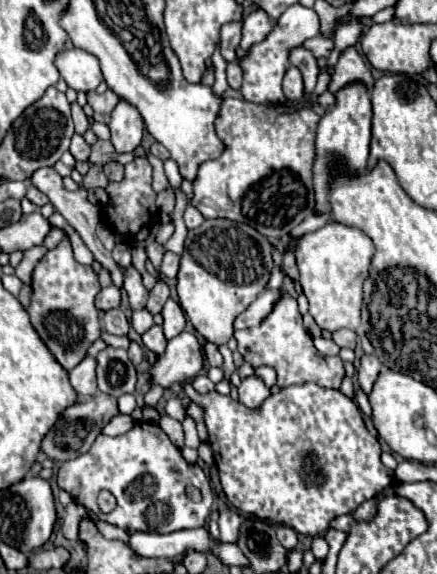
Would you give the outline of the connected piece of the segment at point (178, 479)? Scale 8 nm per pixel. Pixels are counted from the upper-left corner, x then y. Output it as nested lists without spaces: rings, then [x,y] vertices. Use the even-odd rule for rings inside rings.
[[[145,420],[135,422],[129,432],[115,438],[99,434],[87,454],[61,464],[57,484],[61,490],[71,494],[75,502],[91,508],[101,520],[127,532],[135,530],[165,534],[171,532],[171,526],[173,530],[201,526],[205,524],[213,502],[213,490],[205,472],[199,466],[187,464],[181,450],[171,444],[167,434],[159,426]],[[189,484],[201,490],[201,502],[191,502],[187,498],[185,488]],[[101,490],[109,490],[117,498],[117,506],[109,514],[103,514],[97,508],[97,494]]]

